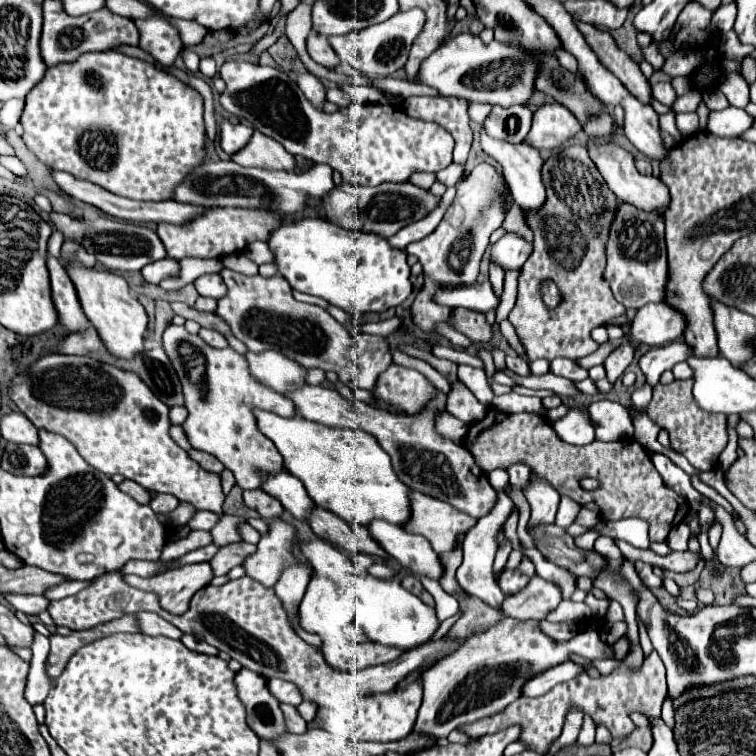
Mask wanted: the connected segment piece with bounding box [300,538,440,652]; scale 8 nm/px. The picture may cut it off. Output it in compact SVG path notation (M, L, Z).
M316 538L312 542L306 542L302 548L302 554L310 560L316 574L320 578L328 578L340 588L348 588L354 598L354 620L362 628L368 640L378 642L382 646L398 648L402 652L414 650L422 644L428 644L432 634L438 630L440 620L436 618L436 610L428 604L424 604L418 596L412 596L406 588L400 584L400 576L394 576L390 580L374 578L368 572L362 572L354 566L354 562L336 550L332 544Z

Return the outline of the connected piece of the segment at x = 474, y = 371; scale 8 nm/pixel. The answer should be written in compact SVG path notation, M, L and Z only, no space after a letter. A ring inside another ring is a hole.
M462 366L462 382L472 390L472 394L484 404L484 406L490 406L494 394L488 386L488 380L486 380L486 374L482 368L472 368L472 366Z

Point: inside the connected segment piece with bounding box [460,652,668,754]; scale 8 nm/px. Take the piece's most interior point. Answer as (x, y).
(610, 700)

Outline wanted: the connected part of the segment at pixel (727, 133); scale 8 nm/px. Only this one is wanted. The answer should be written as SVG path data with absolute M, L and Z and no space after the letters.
M728 106L720 112L710 112L708 118L708 130L724 138L740 138L748 128L752 128L752 124L754 118L744 108L736 106Z

